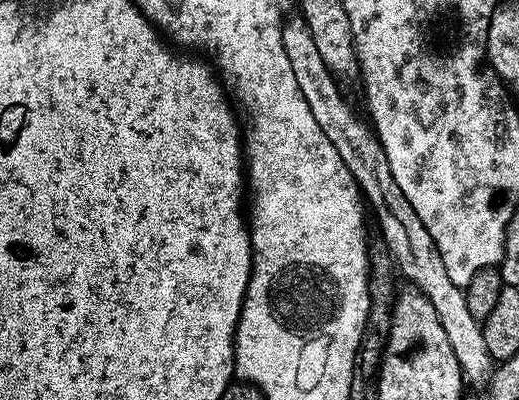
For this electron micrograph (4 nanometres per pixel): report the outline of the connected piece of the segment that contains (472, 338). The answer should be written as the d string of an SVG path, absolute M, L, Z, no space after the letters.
M286 18L281 32L285 38L287 61L291 61L295 69L295 81L299 81L299 90L307 100L319 129L327 133L331 145L335 145L335 150L339 152L339 157L343 157L343 165L347 165L347 169L352 173L357 190L363 196L372 218L373 215L377 218L376 230L385 239L396 270L401 275L405 274L413 282L410 284L423 292L431 305L435 305L435 313L439 313L439 325L443 325L447 341L451 341L451 349L455 349L462 376L468 382L470 379L473 383L484 384L494 370L495 361L489 356L487 341L481 332L482 324L475 317L471 317L463 288L455 285L451 277L447 277L443 257L439 257L439 249L435 241L431 241L431 233L427 233L423 221L419 221L419 213L411 209L411 201L403 197L403 189L395 185L395 177L391 177L391 165L387 165L387 153L383 145L377 140L370 124L364 118L361 120L356 109L345 100L345 95L341 92L342 84L333 78L327 65L323 65L323 57L319 57L319 49L304 19Z

